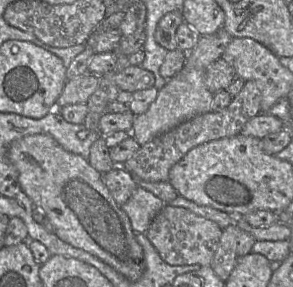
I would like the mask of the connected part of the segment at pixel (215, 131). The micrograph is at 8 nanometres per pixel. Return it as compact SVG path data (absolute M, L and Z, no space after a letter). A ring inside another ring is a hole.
M254 80L245 82L244 87L238 95L233 97L231 103L222 111L208 112L197 115L181 124L156 136L131 156L124 163L124 169L131 176L148 182L167 182L169 181L170 169L180 161L192 148L222 138L228 138L241 133L245 124L254 116L261 113L260 102L262 91Z

